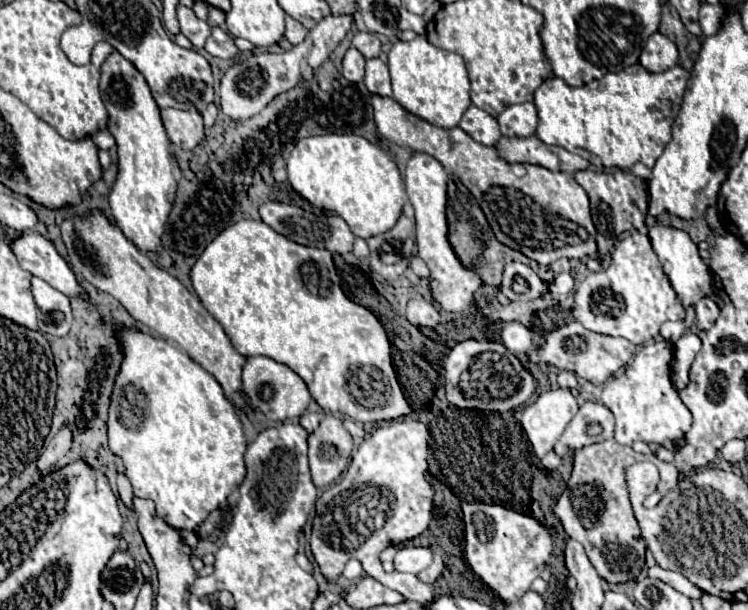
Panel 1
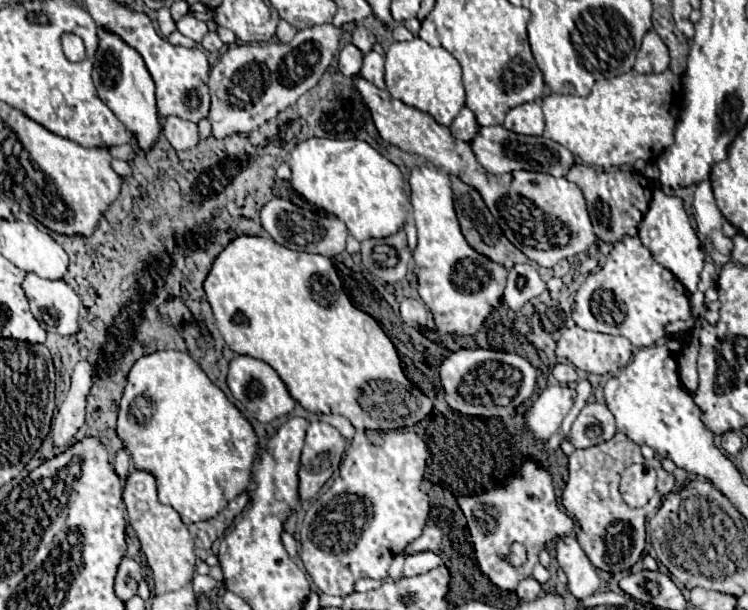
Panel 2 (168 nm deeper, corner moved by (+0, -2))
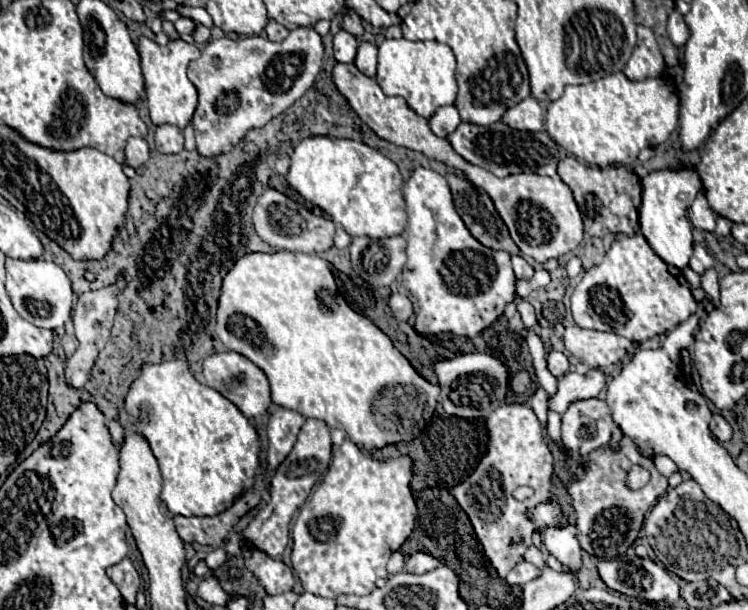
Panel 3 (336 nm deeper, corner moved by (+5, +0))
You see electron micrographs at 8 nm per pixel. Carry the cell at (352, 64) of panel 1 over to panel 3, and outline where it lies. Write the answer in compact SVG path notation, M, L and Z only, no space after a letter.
M341 28L335 34L333 44L335 44L335 60L337 62L353 62L355 60L355 52L357 52L359 40L353 34L349 34L349 32L345 32Z

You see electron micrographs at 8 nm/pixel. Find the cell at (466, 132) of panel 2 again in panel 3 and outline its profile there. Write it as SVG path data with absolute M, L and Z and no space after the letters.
M441 106L429 118L429 128L439 138L445 138L447 134L451 134L459 124L461 124L461 118L459 118L459 112L455 106Z

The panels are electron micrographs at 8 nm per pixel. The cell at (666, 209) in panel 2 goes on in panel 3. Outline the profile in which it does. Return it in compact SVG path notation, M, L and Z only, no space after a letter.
M693 166L685 168L665 168L649 172L643 180L643 204L639 208L639 224L641 230L657 252L657 256L677 268L685 268L689 264L693 252L693 236L691 222L687 218L687 208L693 204L697 192L701 192L701 180Z

